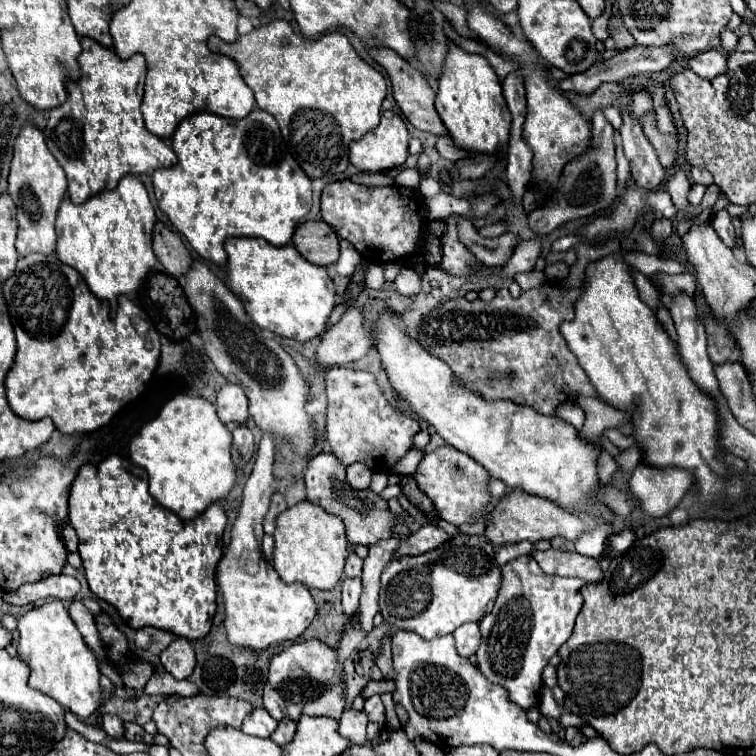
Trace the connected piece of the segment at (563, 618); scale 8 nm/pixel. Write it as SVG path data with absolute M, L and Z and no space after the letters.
M524 555L514 561L508 561L504 567L500 567L500 575L502 575L502 583L498 589L494 609L480 621L482 643L476 651L476 667L490 683L504 687L512 703L516 703L522 709L532 709L532 707L538 707L538 701L540 701L540 689L542 689L540 675L544 667L548 665L548 659L554 653L558 653L560 645L572 633L574 619L582 607L580 589L586 583L580 578L546 575L544 571L540 571L532 555Z

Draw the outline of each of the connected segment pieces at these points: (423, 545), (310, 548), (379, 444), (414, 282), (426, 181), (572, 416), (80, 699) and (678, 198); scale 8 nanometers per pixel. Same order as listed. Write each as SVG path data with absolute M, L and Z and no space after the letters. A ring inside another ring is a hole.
M422 527L420 531L412 533L408 539L400 541L400 547L396 551L396 557L404 557L404 555L422 555L428 553L440 545L444 545L450 537L446 535L444 529L440 527Z
M308 499L278 515L274 541L274 569L280 579L286 583L302 583L310 589L334 589L338 581L344 579L344 565L354 549L354 545L346 539L342 519Z
M344 367L331 368L326 373L328 413L326 439L332 453L348 467L350 463L364 463L372 471L390 473L392 467L412 449L412 439L420 431L420 423L392 405L376 379L368 371Z
M402 267L394 281L394 287L402 295L416 295L420 291L420 275L410 267Z
M424 177L422 183L420 183L420 191L422 191L424 197L432 197L432 195L436 195L436 193L442 193L444 189L442 189L442 185L440 185L438 181L434 181L432 177Z
M564 402L558 407L558 409L556 409L554 415L569 422L578 431L582 429L585 420L584 411L578 406L578 404L573 402Z
M54 599L42 607L30 609L20 617L18 631L18 657L30 667L30 687L50 695L78 719L88 719L102 705L100 667L62 601Z
M676 165L674 169L676 169L676 171L674 171L674 175L664 183L664 189L670 193L674 205L678 207L678 211L684 211L684 209L690 205L688 199L686 199L686 195L688 195L688 191L690 191L690 185L692 185L692 183L688 181L686 173L682 171L682 165Z

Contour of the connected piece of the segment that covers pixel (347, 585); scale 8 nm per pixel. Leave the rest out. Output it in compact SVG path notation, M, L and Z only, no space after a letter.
M344 579L342 585L342 609L348 619L354 619L358 613L358 599L362 593L360 579Z

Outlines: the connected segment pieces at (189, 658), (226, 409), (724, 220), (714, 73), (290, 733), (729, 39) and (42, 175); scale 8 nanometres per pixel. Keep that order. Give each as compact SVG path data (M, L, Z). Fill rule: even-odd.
M176 637L160 655L162 667L174 677L174 679L188 679L194 671L194 649L188 639Z
M226 383L218 391L216 409L218 409L218 417L222 419L222 423L230 423L230 421L246 423L250 415L248 415L248 397L242 385Z
M726 209L718 211L718 215L712 219L712 227L716 231L716 235L728 245L728 247L734 247L736 245L736 233L734 233L734 225L730 221L730 215Z
M716 49L698 53L698 55L694 55L694 57L688 59L686 67L692 69L692 71L696 71L696 73L698 73L700 77L704 77L704 79L718 77L718 75L726 73L726 69L728 69L728 67L726 67L726 53L716 51Z
M282 719L282 721L278 723L276 733L272 733L270 739L272 739L274 743L278 743L280 747L284 747L284 745L288 745L288 743L294 739L294 733L296 733L296 723L294 723L292 719Z
M724 29L724 33L722 33L722 49L724 51L728 51L728 53L732 53L734 49L736 49L736 45L738 45L738 35L736 33L732 33L730 29Z
M32 125L24 127L16 139L14 159L8 177L8 193L12 195L18 209L18 237L16 237L18 255L20 257L26 257L28 253L52 255L56 251L54 221L58 207L66 197L66 175L62 167L56 163L50 149L46 147L44 135Z

